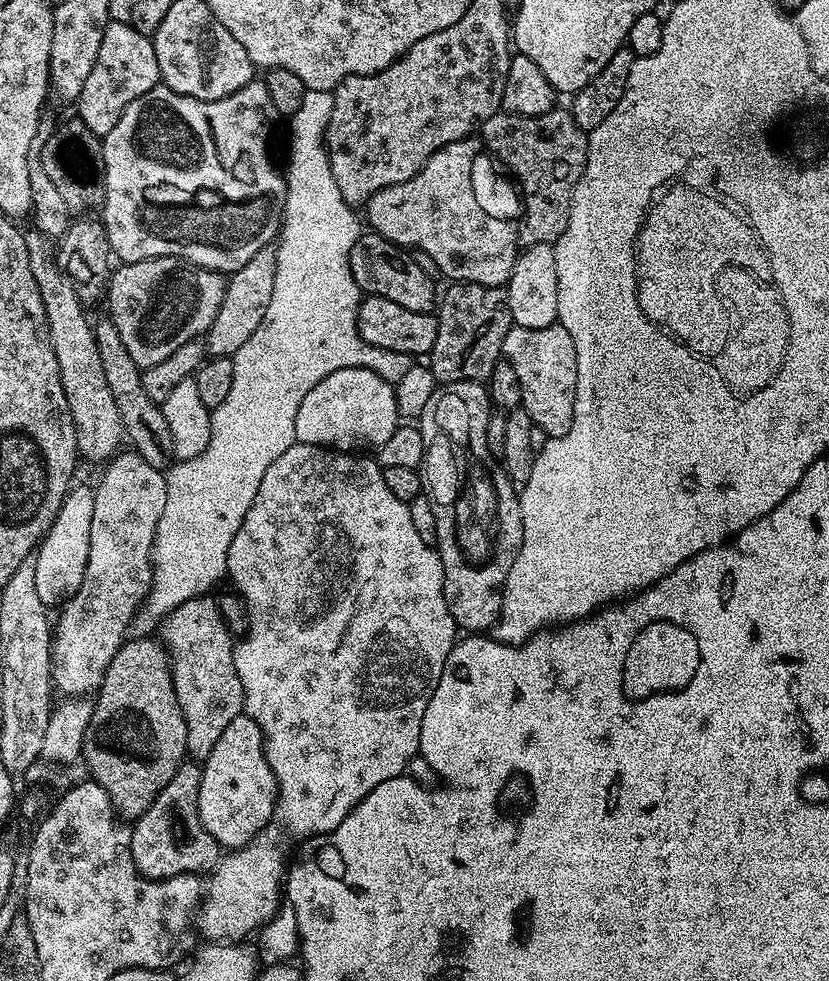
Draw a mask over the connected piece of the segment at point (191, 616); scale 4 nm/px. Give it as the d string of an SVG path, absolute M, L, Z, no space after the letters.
M205 594L182 602L158 628L172 666L174 694L178 694L178 706L182 706L182 718L186 718L186 752L196 762L208 757L222 730L244 711L242 682L238 682L238 670L234 670L234 636L228 633L228 624L212 598Z

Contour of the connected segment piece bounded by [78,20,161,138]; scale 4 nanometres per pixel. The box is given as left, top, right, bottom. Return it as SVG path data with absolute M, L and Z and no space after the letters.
M112 20L106 26L106 34L102 34L102 47L98 49L94 70L90 70L86 86L82 86L78 101L78 118L86 122L86 130L102 138L110 134L114 126L118 126L118 118L122 118L126 106L130 106L134 98L142 98L142 94L146 94L159 83L161 78L158 54L154 54L151 35Z

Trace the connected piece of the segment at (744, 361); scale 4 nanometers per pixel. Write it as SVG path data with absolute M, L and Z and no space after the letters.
M679 184L672 186L677 186L677 188L669 187L653 203L645 215L643 224L640 225L640 234L636 238L636 297L648 319L659 324L665 332L675 336L681 344L686 345L697 356L707 360L709 364L713 364L720 371L721 378L728 383L729 388L740 394L755 394L773 383L785 367L786 357L790 352L789 309L780 293L776 291L776 283L772 281L772 267L768 265L768 253L761 248L760 241L756 233L752 231L747 219L735 207L725 203L723 199L715 200L714 197L707 196L706 193L699 192L696 188L687 188L686 185Z

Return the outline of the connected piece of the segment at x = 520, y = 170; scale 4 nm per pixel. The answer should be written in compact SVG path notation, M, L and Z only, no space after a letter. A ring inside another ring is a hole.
M501 110L486 118L478 136L485 149L513 172L511 175L522 197L523 235L525 232L533 244L552 244L559 240L568 230L576 184L588 164L589 133L576 125L568 110L553 110L541 116L515 116Z

